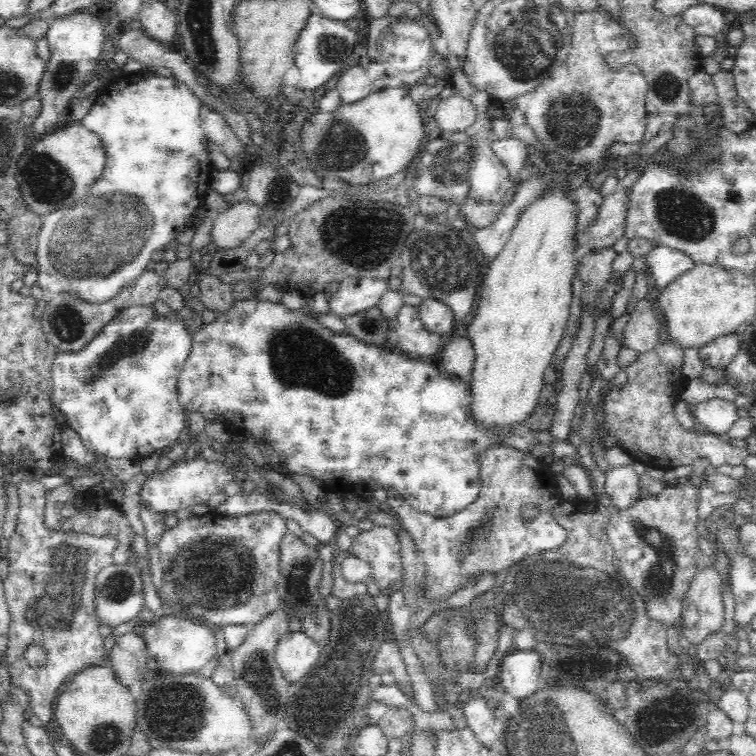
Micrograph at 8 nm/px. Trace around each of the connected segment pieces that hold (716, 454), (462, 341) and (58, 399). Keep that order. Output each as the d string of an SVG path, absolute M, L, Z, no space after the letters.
M675 340L660 341L658 344L644 354L639 354L630 362L624 364L622 370L626 371L627 384L623 387L614 387L605 398L604 403L604 436L606 433L615 434L618 439L619 446L625 449L634 460L645 464L650 468L672 469L676 466L684 466L684 464L692 465L696 458L708 458L709 464L717 468L730 464L730 466L742 466L744 461L750 456L748 450L742 443L735 443L726 437L713 435L705 430L697 427L693 430L686 430L680 426L675 417L674 408L671 406L672 398L676 397L674 393L674 382L670 381L670 376L674 376L678 371L680 376L680 368L682 366L683 350Z
M451 337L442 348L440 359L442 372L454 378L466 378L474 364L474 351L470 341L466 337Z
M133 305L127 307L114 318L111 318L110 322L107 322L106 326L98 330L98 334L95 334L94 338L78 352L57 353L51 372L52 404L64 416L66 426L76 432L81 444L96 456L106 456L106 458L114 458L114 460L126 458L126 460L135 462L144 459L152 453L159 452L160 449L172 448L179 444L182 433L188 428L189 422L189 412L181 405L181 398L178 394L179 376L194 342L194 337L190 334L190 326L186 325L186 318L182 318L182 314L178 314L179 312L181 310L172 309L168 314L158 314L158 310L153 305Z

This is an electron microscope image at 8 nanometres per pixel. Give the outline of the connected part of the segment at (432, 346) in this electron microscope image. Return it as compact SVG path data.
M405 305L396 316L399 348L402 353L416 358L436 355L443 346L443 338L426 332L418 314L416 308Z

